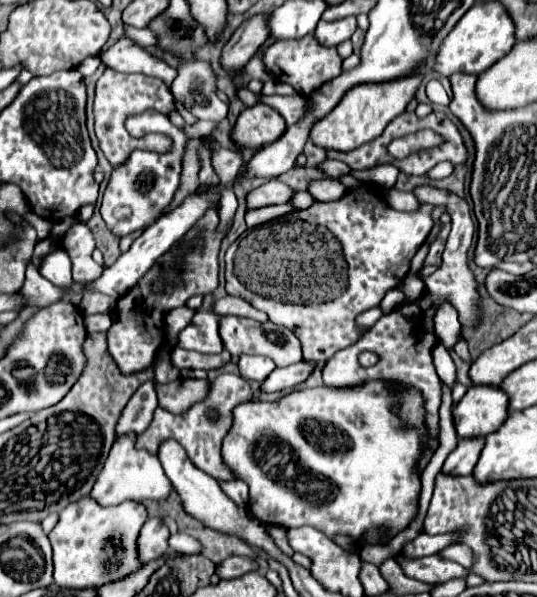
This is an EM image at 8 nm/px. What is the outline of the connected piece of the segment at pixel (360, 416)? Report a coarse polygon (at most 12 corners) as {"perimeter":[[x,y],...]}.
{"perimeter":[[383,382],[233,410],[263,524],[417,514],[423,398]]}

